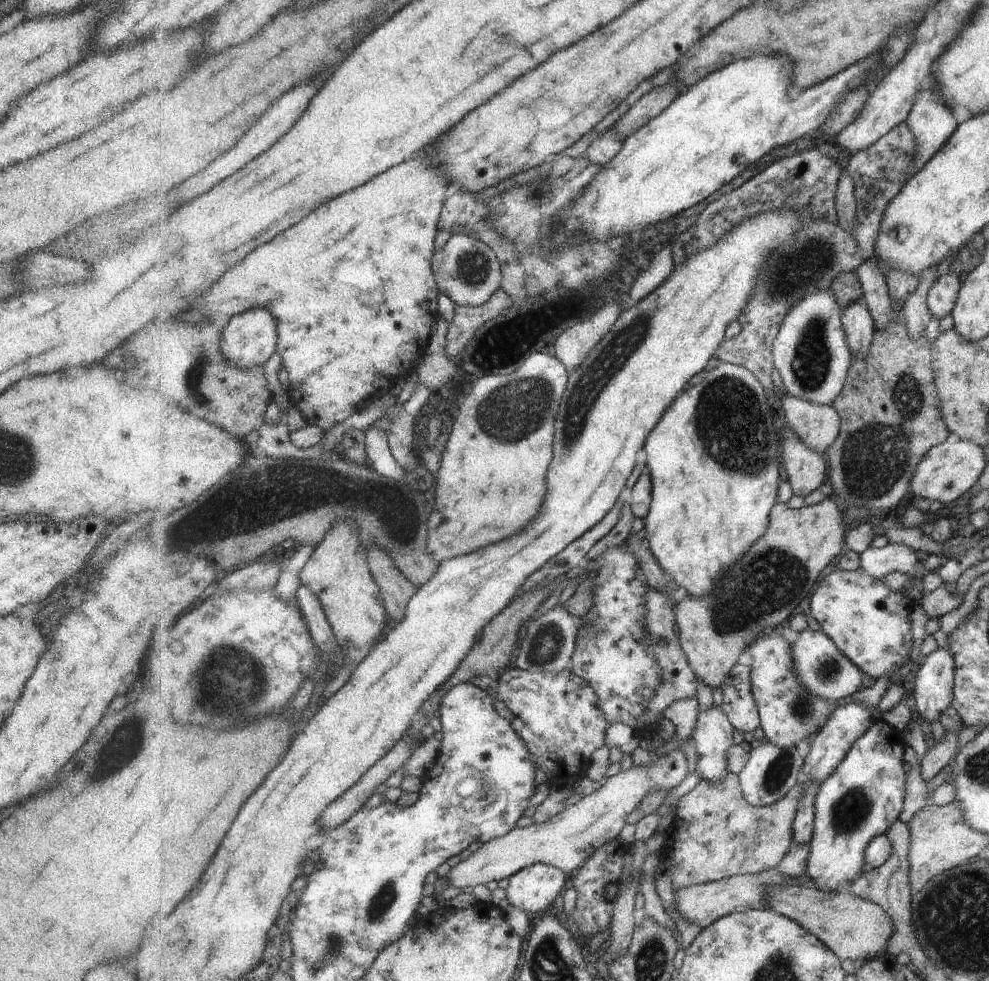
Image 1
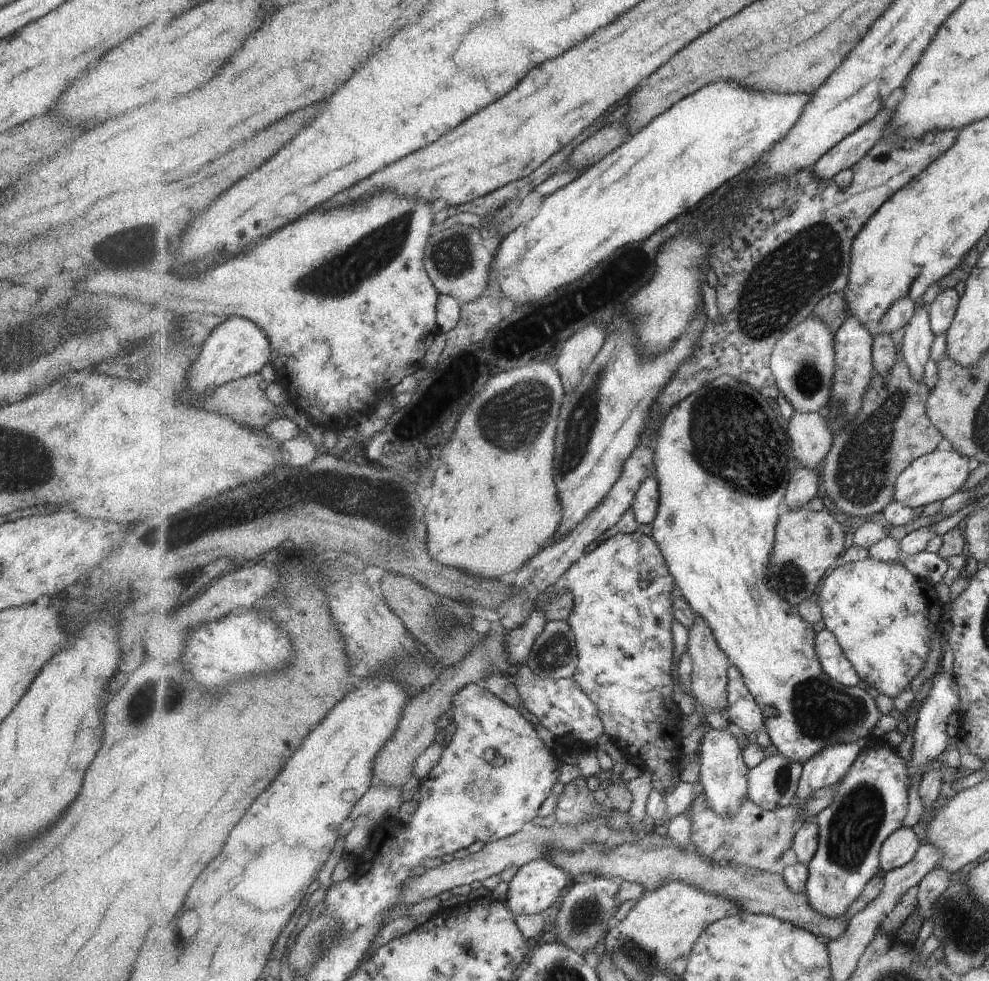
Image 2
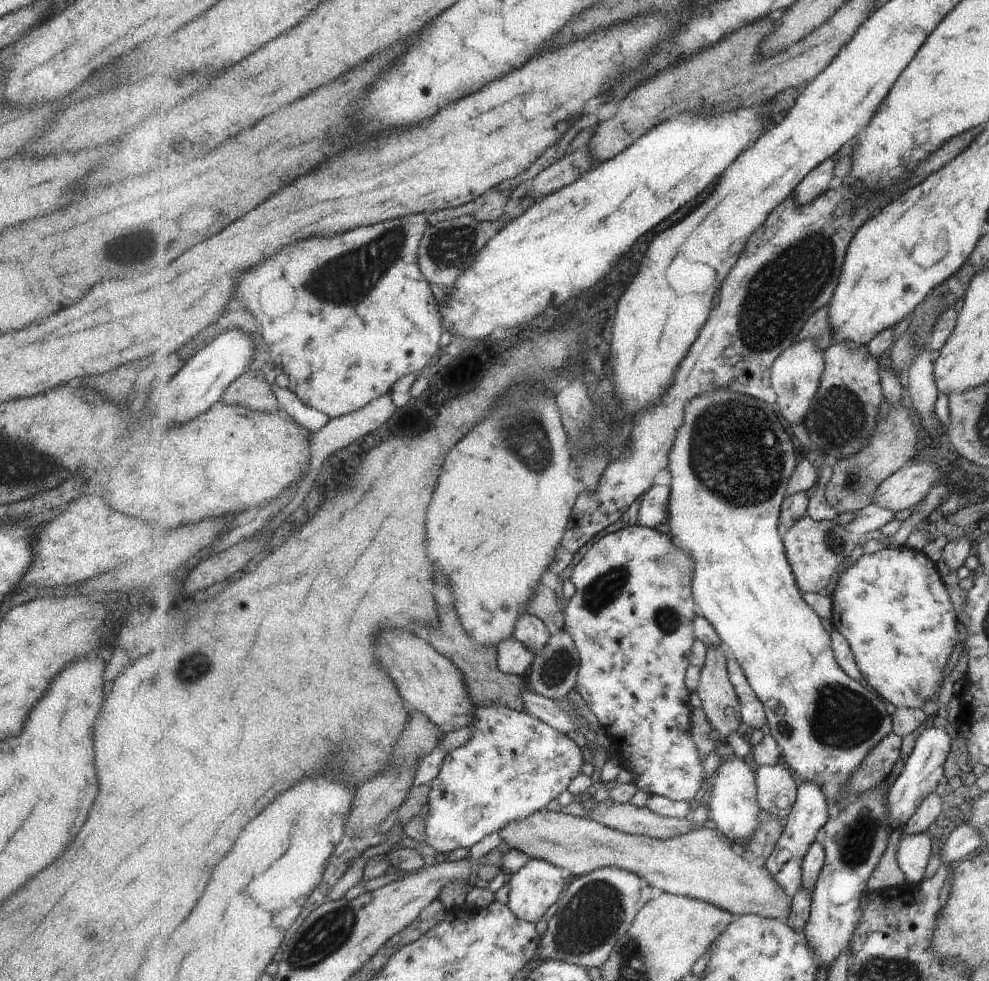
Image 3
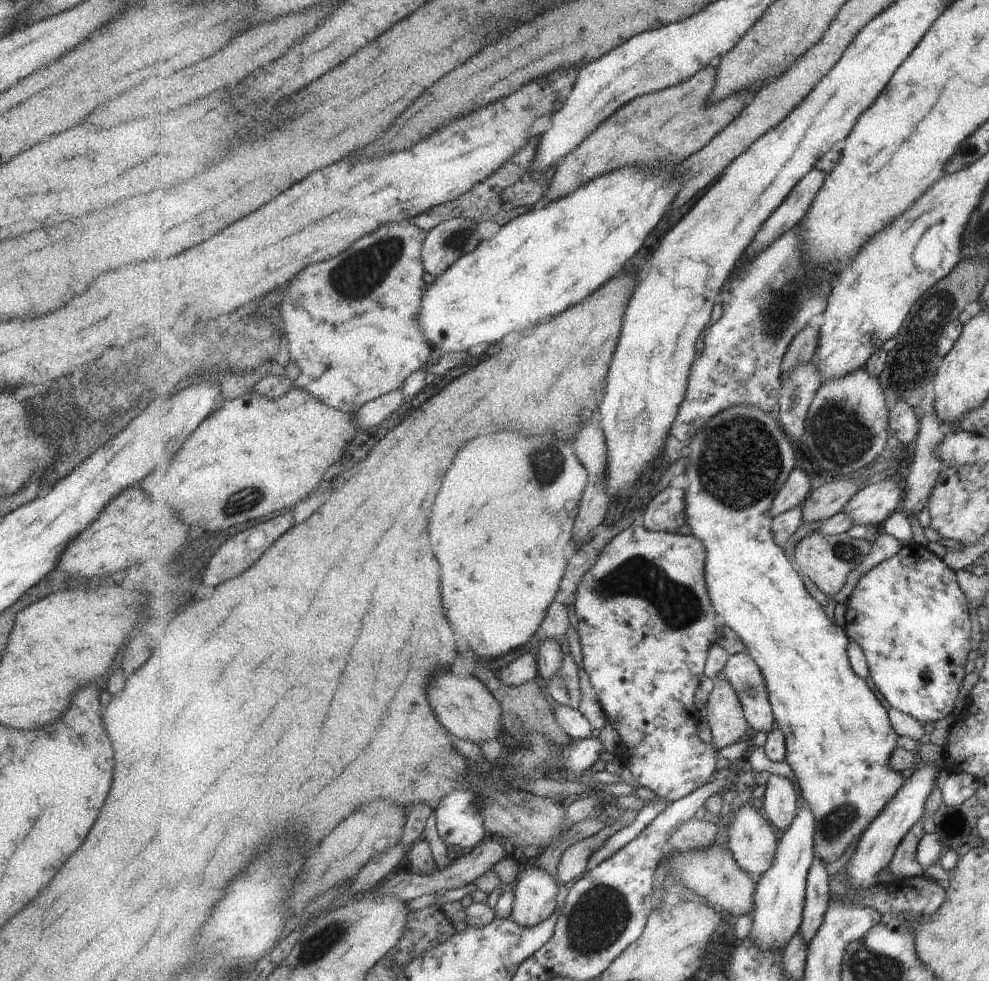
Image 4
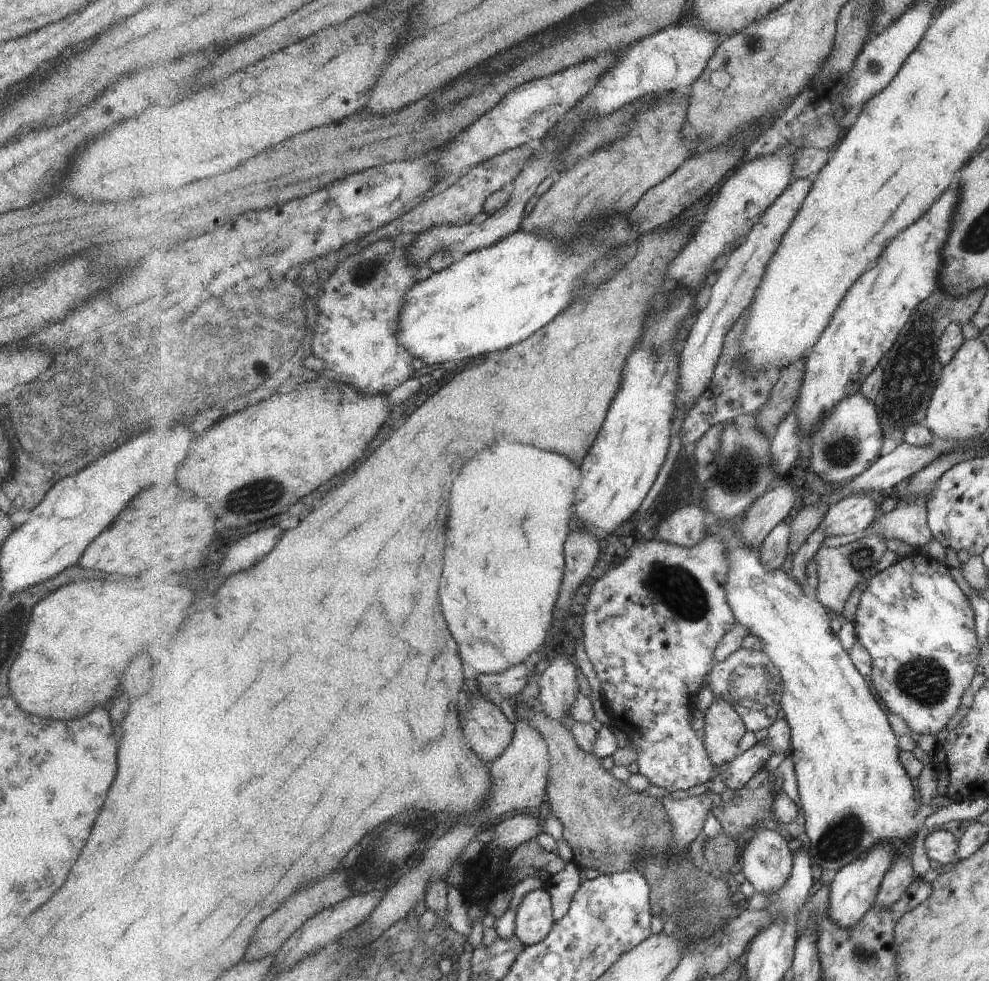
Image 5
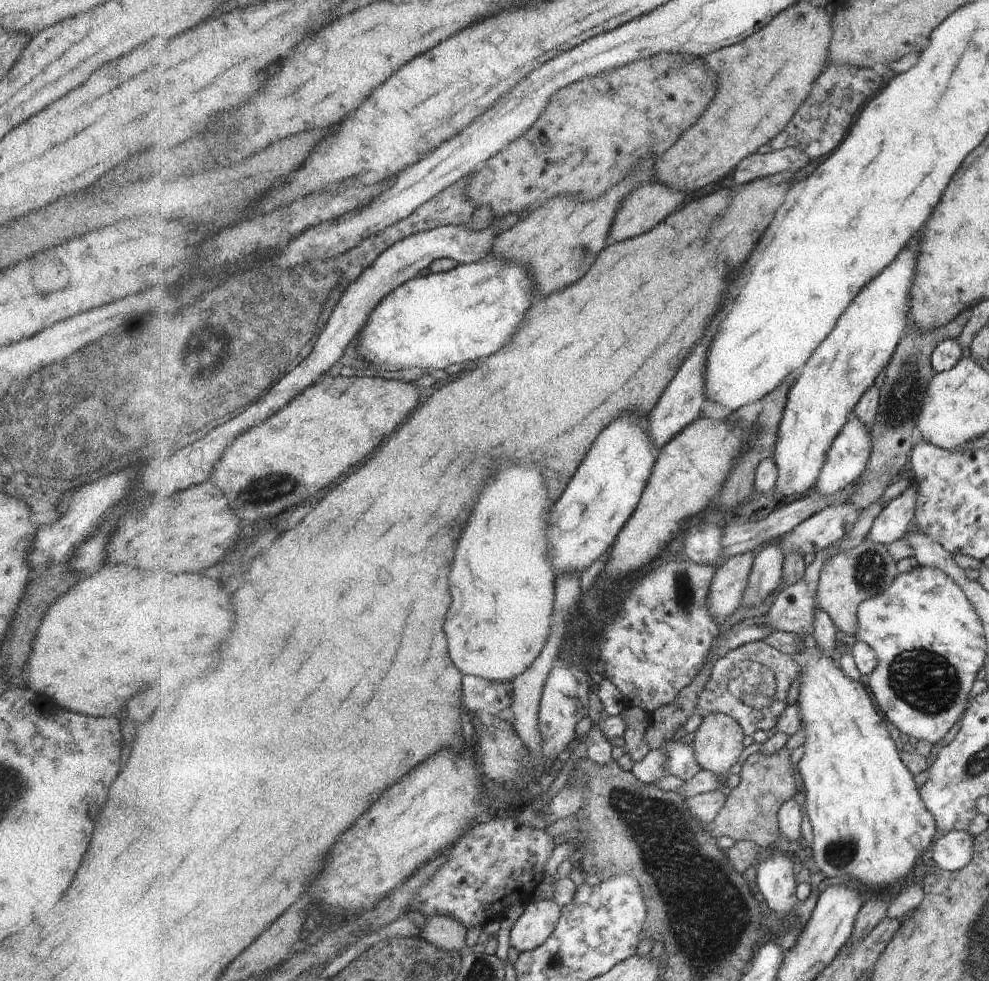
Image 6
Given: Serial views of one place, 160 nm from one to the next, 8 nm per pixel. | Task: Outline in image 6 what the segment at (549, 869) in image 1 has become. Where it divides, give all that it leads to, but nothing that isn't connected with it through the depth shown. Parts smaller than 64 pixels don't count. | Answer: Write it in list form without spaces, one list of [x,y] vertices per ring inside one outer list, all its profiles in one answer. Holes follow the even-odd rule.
[[[553,898],[530,901],[510,930],[510,946],[520,953],[543,946],[554,933],[561,917],[562,907]]]

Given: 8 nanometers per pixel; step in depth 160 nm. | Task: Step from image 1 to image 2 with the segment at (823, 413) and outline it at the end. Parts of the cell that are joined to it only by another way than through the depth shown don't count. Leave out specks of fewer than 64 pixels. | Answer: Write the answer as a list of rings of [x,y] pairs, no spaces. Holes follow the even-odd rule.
[[[795,412],[787,425],[794,462],[808,469],[819,468],[834,445],[834,434],[828,420],[821,412]]]

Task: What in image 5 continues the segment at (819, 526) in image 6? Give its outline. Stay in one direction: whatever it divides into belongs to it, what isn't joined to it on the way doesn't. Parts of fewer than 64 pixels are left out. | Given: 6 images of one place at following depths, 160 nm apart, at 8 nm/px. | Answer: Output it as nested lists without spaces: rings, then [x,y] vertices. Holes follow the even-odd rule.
[[[857,493],[831,505],[819,528],[827,537],[863,533],[880,516],[882,495]]]

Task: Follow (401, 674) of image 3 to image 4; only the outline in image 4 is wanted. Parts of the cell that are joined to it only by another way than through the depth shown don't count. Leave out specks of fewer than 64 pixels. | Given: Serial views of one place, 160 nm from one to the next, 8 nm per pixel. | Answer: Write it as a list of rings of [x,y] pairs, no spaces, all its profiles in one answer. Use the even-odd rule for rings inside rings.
[[[450,670],[435,677],[435,682],[429,686],[429,700],[439,714],[439,720],[448,732],[456,737],[477,744],[487,740],[500,740],[505,730],[502,706],[495,695],[484,685],[479,678],[459,678]]]

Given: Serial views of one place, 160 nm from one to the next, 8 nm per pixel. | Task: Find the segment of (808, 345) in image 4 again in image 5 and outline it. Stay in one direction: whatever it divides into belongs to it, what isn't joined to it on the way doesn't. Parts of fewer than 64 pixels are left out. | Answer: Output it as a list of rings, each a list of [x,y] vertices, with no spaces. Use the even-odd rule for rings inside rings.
[[[806,357],[778,371],[769,401],[756,414],[756,427],[769,439],[775,438],[778,426],[794,410],[805,371]]]

